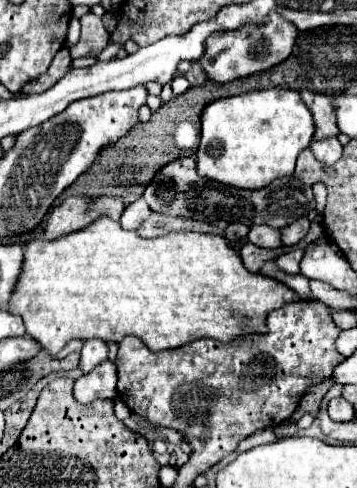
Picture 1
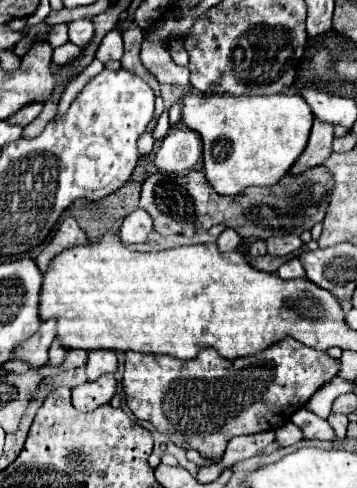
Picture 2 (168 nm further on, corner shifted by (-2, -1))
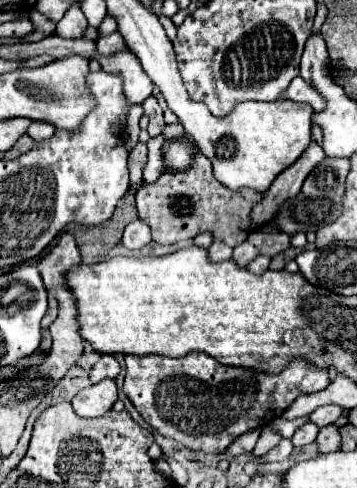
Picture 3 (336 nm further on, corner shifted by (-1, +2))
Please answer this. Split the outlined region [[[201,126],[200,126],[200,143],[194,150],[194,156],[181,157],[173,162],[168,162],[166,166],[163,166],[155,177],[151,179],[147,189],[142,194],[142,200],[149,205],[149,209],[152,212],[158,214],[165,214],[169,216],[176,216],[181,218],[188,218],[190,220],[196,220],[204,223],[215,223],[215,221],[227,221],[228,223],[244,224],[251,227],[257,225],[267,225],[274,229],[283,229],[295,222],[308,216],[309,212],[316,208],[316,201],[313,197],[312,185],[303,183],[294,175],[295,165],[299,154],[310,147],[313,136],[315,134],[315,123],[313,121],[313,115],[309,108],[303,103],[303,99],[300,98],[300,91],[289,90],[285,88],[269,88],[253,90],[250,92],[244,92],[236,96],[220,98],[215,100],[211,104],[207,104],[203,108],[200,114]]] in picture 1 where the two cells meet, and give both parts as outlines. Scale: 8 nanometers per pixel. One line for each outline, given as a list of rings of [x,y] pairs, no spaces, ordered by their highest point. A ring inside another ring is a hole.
[[[285,88],[253,90],[220,98],[203,108],[200,120],[201,139],[194,150],[197,173],[220,184],[246,190],[258,190],[272,180],[294,175],[297,157],[310,147],[315,134],[313,115],[300,98],[300,91]]]
[[[181,157],[163,166],[151,179],[142,194],[142,200],[149,205],[152,212],[188,218],[204,223],[227,221],[251,227],[267,225],[274,229],[283,229],[308,216],[316,208],[312,185],[303,183],[295,175],[283,176],[272,180],[268,186],[258,190],[246,190],[220,184],[214,180],[203,178],[197,173],[196,159]]]

